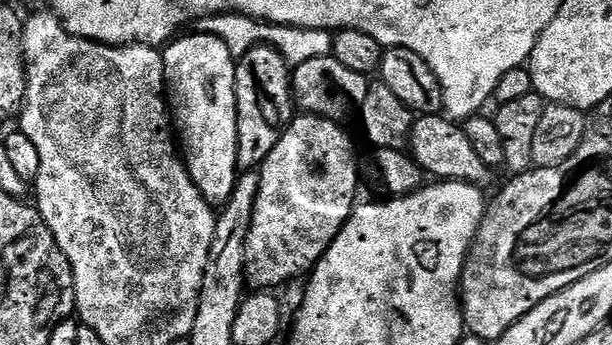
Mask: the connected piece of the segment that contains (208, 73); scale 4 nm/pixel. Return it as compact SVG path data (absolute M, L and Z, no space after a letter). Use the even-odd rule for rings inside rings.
M193 35L167 43L162 52L168 111L196 190L212 206L225 206L240 175L236 162L236 60L219 37Z

